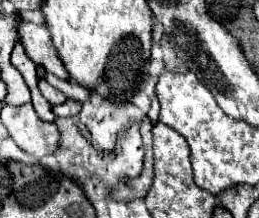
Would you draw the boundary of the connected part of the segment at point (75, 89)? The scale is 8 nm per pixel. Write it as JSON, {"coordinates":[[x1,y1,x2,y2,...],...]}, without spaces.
{"coordinates":[[46,73,45,79,52,86,63,92,67,98,78,99,81,102,90,100,95,91,90,91,78,84,62,80,51,73]]}

